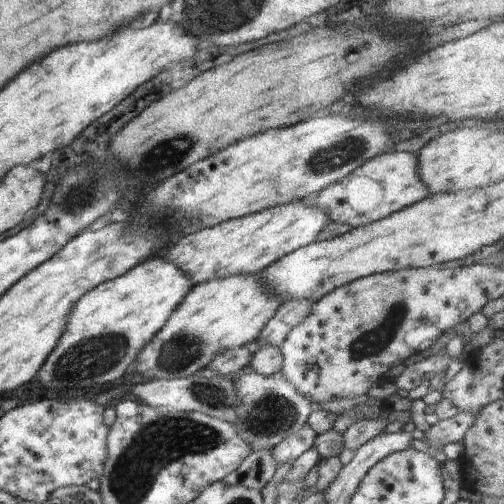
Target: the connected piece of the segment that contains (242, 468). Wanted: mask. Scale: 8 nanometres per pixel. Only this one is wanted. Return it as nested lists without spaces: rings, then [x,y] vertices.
[[[252,450],[240,466],[225,476],[222,482],[227,487],[243,486],[261,491],[274,478],[277,465],[271,450]]]

